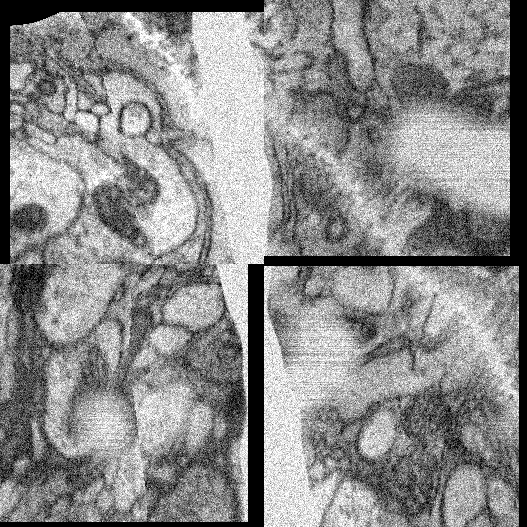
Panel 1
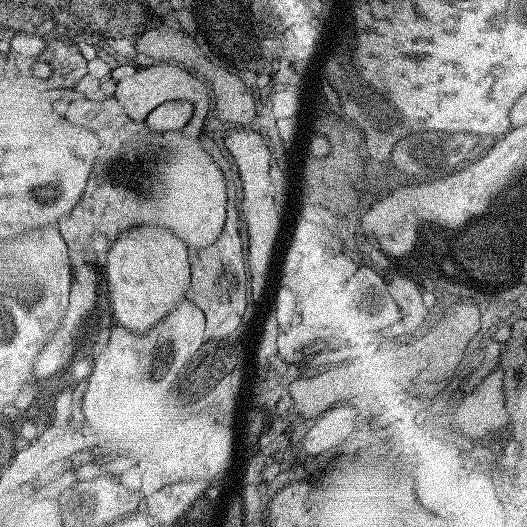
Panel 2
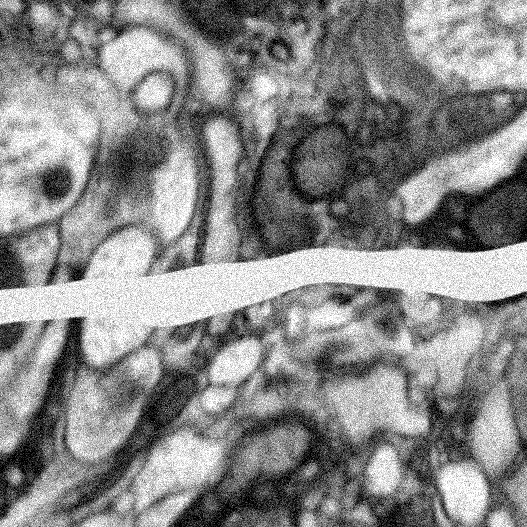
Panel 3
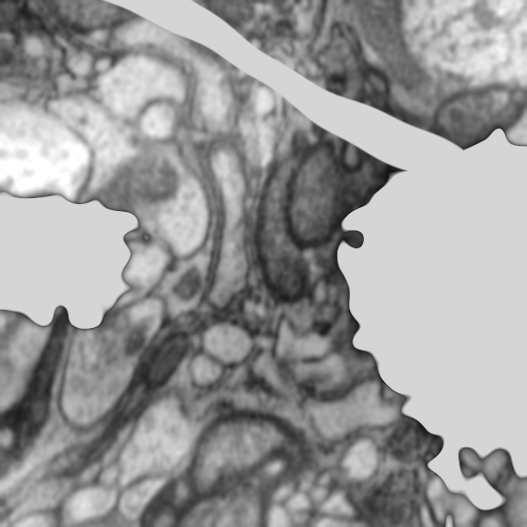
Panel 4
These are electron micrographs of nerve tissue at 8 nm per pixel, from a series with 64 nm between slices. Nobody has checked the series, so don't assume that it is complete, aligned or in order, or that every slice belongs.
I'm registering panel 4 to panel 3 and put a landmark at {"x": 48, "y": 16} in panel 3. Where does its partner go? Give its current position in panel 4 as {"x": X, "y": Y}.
{"x": 41, "y": 49}

